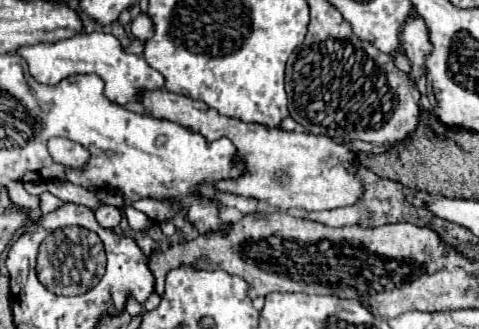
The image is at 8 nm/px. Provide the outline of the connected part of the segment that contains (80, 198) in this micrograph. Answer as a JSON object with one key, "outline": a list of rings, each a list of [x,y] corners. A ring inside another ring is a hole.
{"outline":[[[47,181],[47,183],[23,183],[25,191],[31,195],[41,195],[43,191],[51,191],[53,195],[57,195],[61,201],[65,203],[75,203],[75,205],[85,205],[89,209],[97,209],[101,205],[99,197],[95,195],[95,191],[77,187],[73,183],[67,181]]]}

